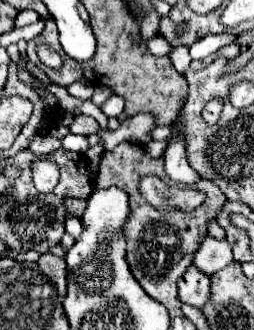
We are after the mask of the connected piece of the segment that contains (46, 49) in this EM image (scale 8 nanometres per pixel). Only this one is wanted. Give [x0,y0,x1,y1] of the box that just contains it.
[38,44,62,70]

